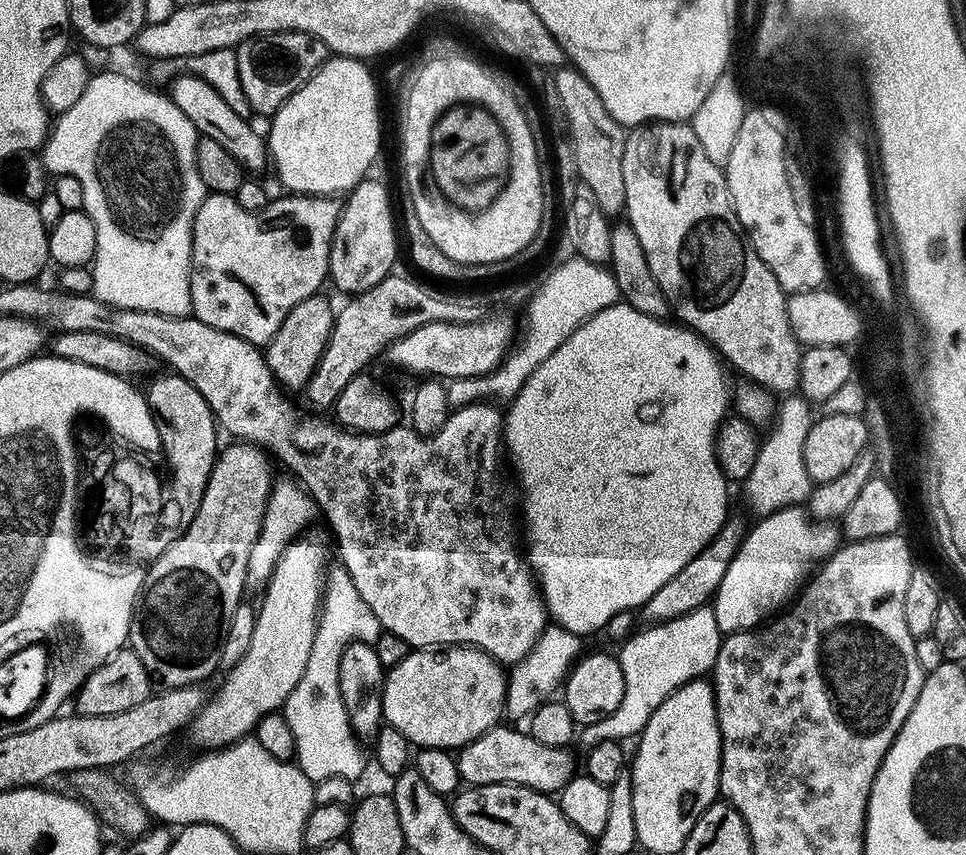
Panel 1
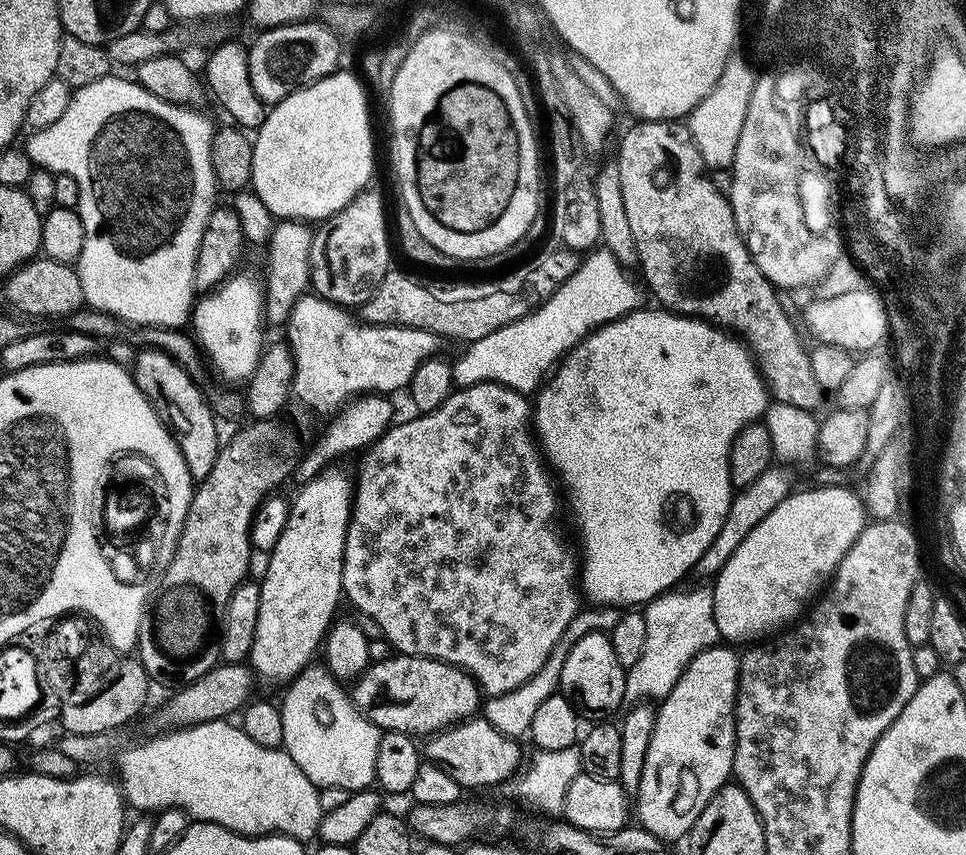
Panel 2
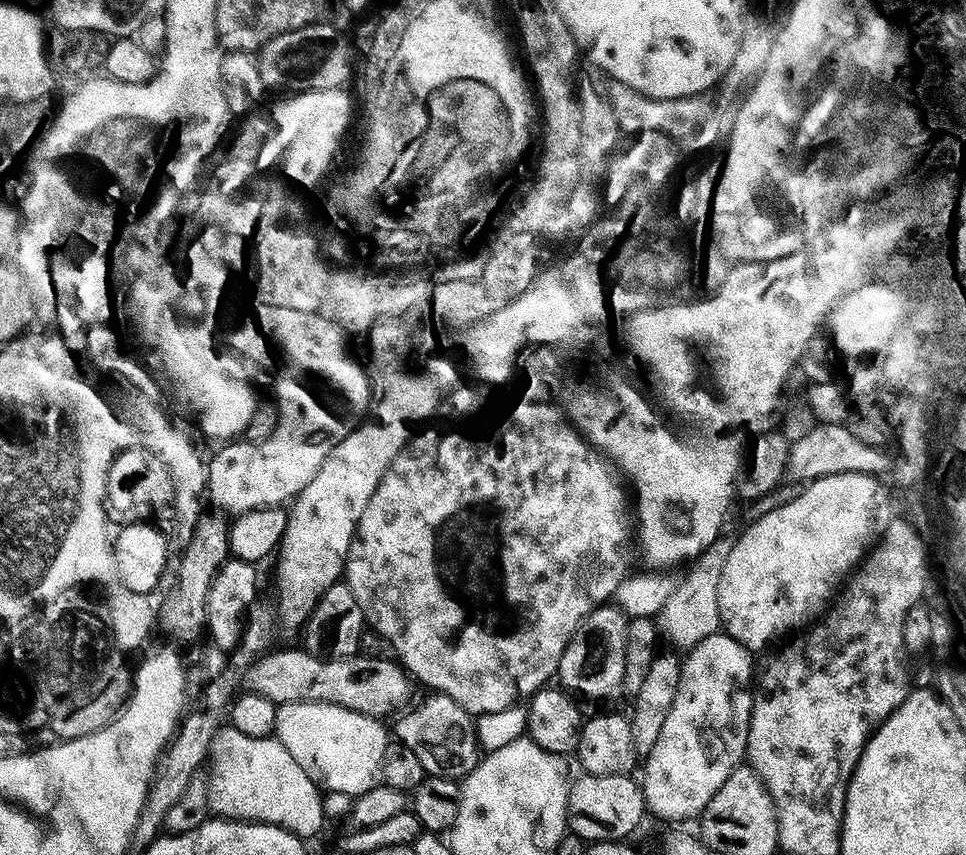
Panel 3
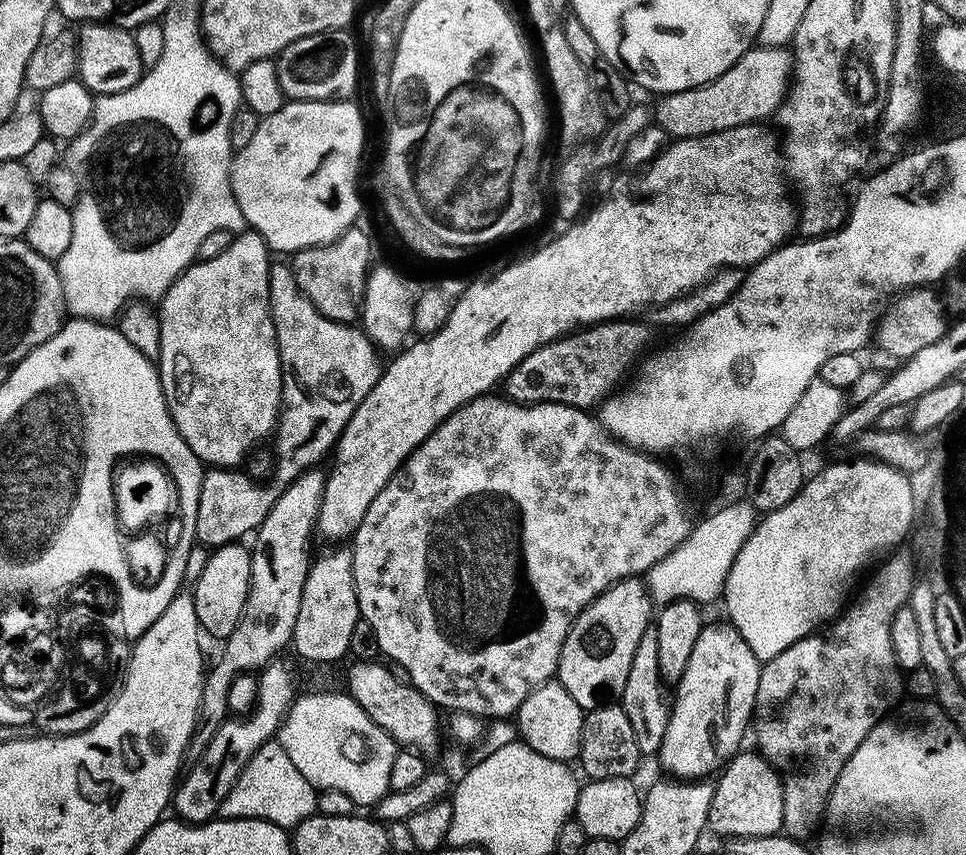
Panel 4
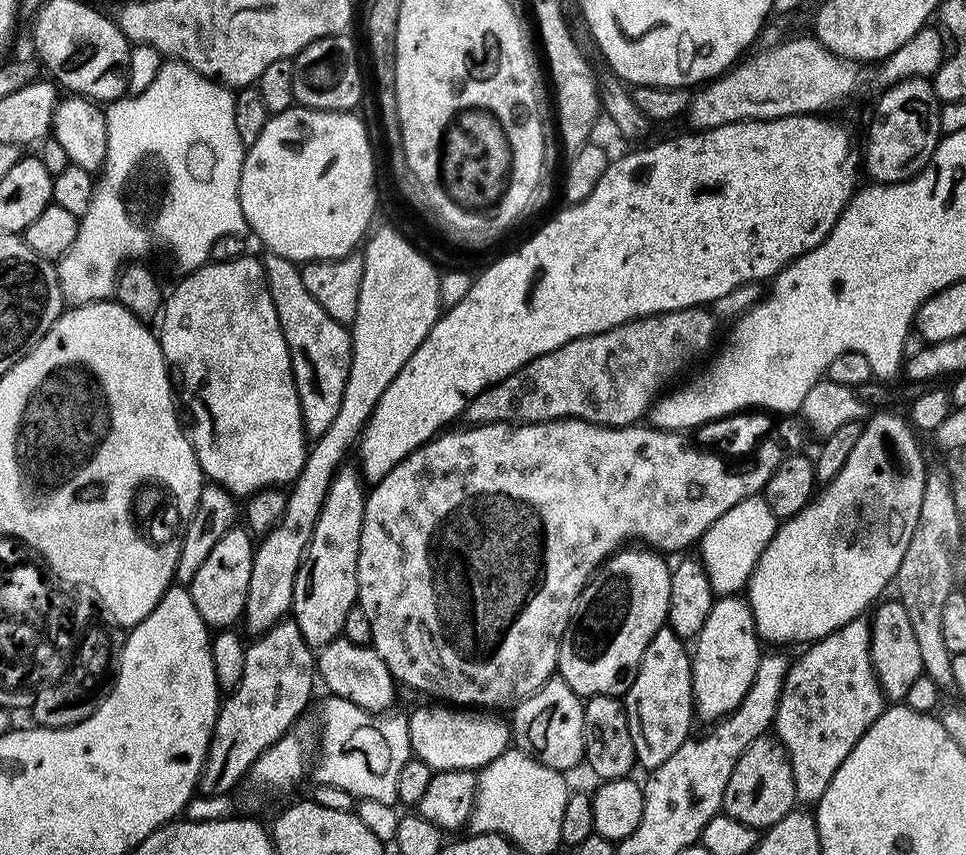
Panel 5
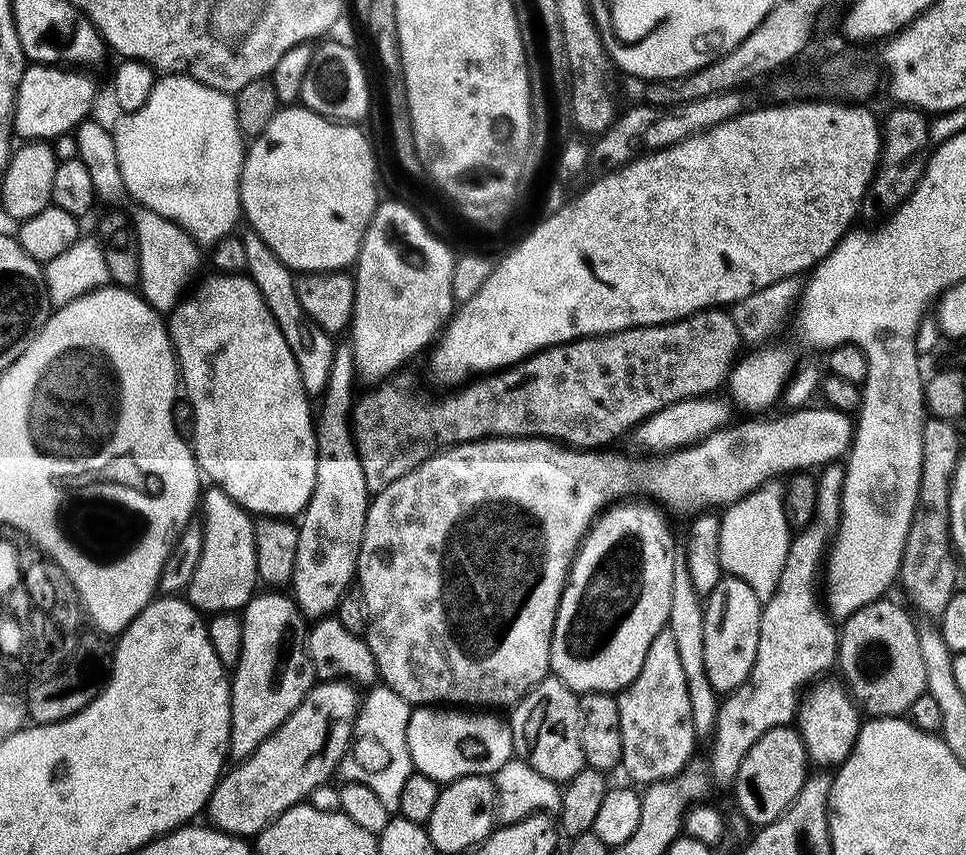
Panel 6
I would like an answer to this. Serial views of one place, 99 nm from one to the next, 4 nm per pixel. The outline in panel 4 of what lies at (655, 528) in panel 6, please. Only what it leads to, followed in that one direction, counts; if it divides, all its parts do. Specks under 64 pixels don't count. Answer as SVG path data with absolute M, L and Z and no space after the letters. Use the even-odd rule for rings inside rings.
M640 578L611 584L578 614L562 646L558 683L568 691L570 698L574 698L574 702L578 702L580 708L601 708L623 697L626 678L630 678L630 662L634 662L634 650L638 650L642 634L646 634L653 620L654 604L645 581Z

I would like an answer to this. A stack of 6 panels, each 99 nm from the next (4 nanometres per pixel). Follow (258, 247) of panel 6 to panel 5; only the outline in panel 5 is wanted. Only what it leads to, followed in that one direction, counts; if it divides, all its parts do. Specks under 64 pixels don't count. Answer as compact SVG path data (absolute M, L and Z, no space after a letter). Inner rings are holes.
M275 254L263 257L264 277L270 290L270 298L274 302L274 310L278 314L278 322L282 326L282 334L286 338L286 346L292 359L292 373L300 399L300 413L304 419L304 431L309 437L315 438L330 430L330 422L338 414L342 406L342 394L346 390L346 378L352 361L352 333L343 324L339 324L314 298L310 298L310 290L302 286L302 274L295 263Z

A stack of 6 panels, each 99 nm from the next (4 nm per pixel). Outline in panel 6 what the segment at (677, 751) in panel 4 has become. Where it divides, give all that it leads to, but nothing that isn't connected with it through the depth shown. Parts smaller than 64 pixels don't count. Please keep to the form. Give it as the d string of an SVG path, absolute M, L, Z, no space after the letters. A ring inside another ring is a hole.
M725 575L714 586L712 592L707 593L704 606L704 625L706 626L706 678L710 678L710 686L714 686L717 694L733 692L738 685L746 682L750 670L758 654L758 630L760 629L760 610L762 602L758 594L742 578Z

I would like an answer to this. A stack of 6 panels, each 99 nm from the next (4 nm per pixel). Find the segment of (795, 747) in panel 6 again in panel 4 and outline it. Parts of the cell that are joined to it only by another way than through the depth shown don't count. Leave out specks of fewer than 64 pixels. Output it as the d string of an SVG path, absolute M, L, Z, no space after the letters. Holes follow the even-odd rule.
M751 751L737 752L714 780L714 798L710 802L708 828L723 838L775 836L784 826L780 776L765 756L761 756L759 751Z

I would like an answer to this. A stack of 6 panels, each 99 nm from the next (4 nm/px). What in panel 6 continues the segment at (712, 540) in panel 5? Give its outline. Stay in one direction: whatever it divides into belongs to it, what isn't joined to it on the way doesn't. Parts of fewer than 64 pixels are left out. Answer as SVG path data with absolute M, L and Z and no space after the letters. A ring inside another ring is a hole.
M769 482L757 488L749 496L743 496L737 504L729 504L720 516L720 566L727 575L742 578L746 586L758 594L761 602L776 595L778 578L784 569L790 525L784 512L781 489Z

